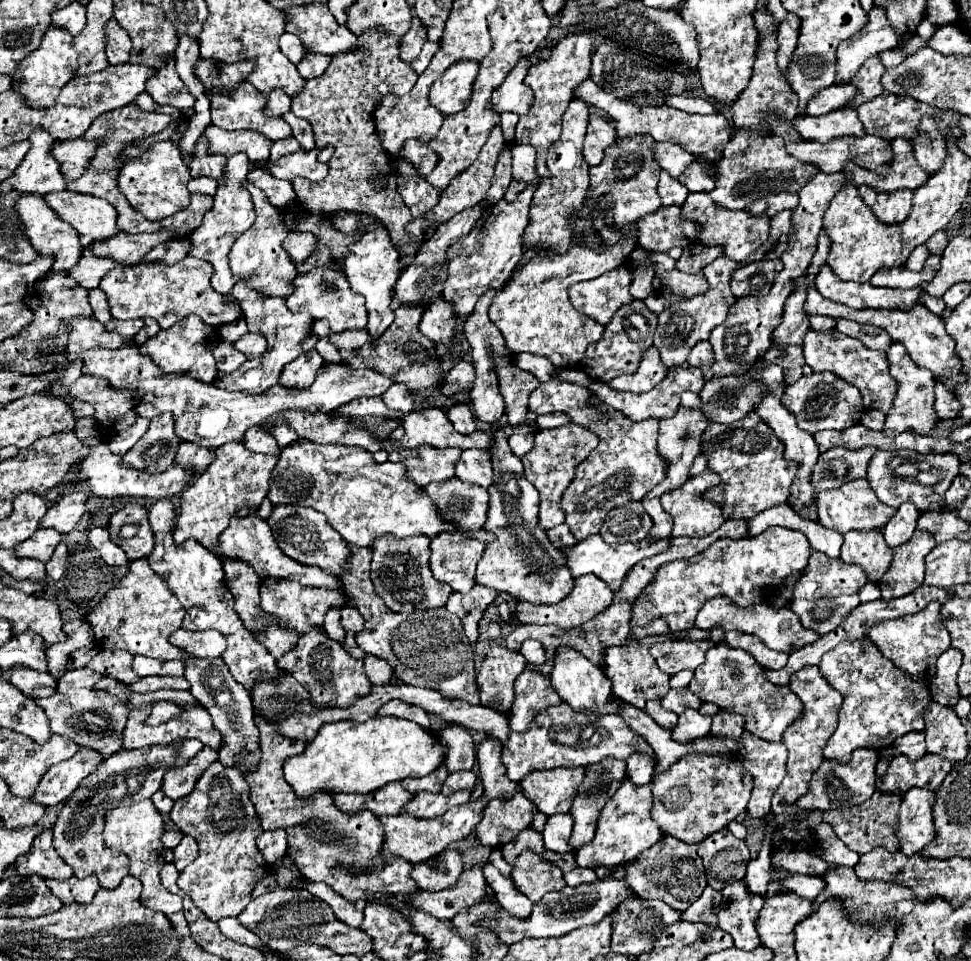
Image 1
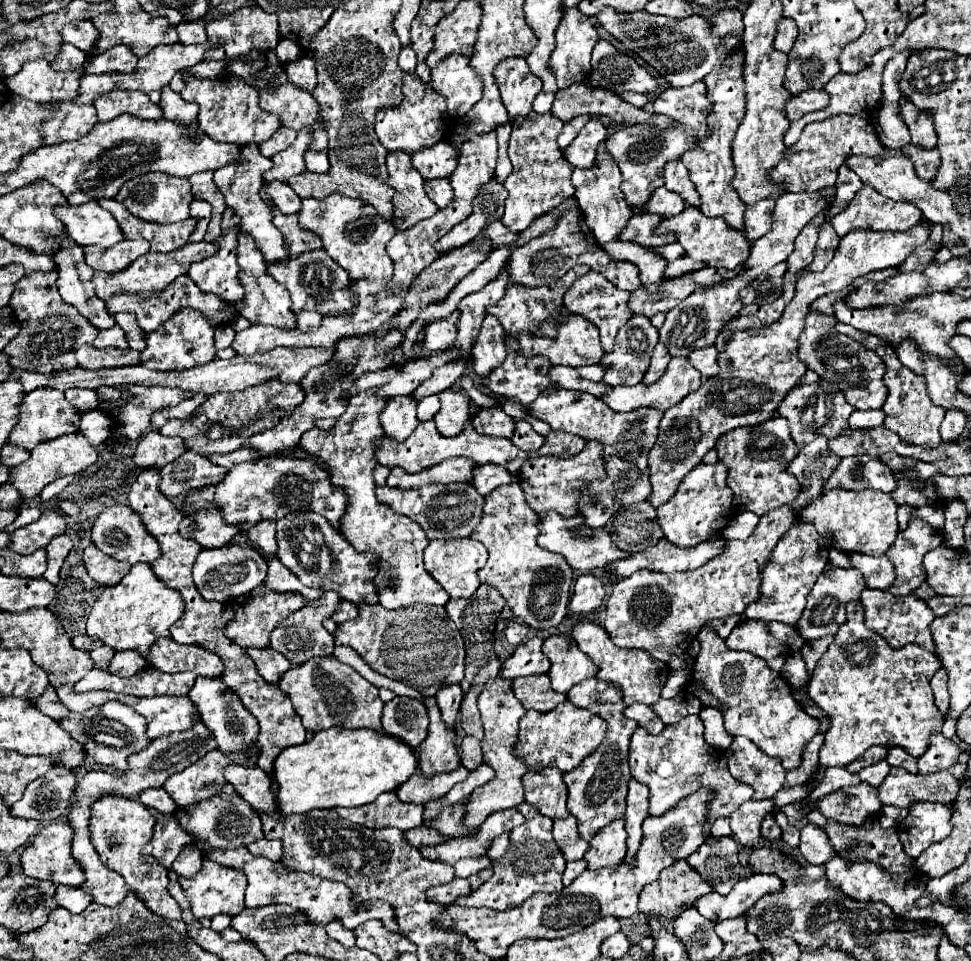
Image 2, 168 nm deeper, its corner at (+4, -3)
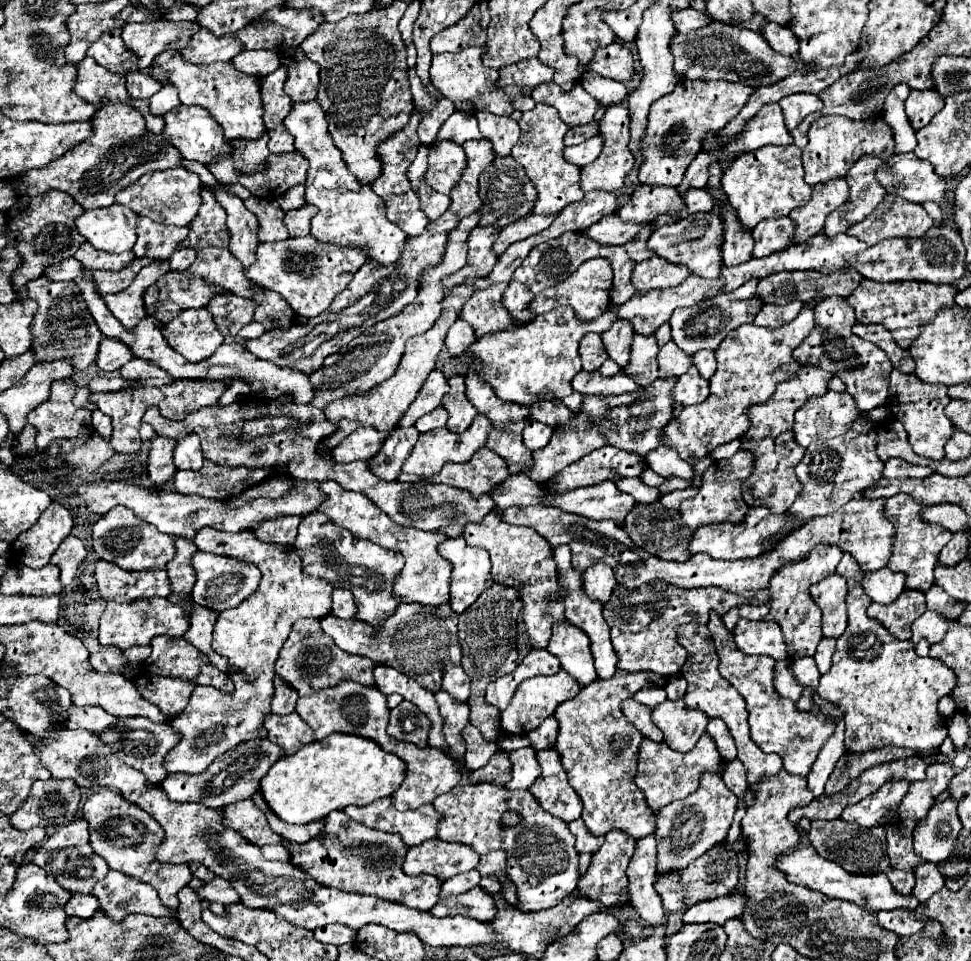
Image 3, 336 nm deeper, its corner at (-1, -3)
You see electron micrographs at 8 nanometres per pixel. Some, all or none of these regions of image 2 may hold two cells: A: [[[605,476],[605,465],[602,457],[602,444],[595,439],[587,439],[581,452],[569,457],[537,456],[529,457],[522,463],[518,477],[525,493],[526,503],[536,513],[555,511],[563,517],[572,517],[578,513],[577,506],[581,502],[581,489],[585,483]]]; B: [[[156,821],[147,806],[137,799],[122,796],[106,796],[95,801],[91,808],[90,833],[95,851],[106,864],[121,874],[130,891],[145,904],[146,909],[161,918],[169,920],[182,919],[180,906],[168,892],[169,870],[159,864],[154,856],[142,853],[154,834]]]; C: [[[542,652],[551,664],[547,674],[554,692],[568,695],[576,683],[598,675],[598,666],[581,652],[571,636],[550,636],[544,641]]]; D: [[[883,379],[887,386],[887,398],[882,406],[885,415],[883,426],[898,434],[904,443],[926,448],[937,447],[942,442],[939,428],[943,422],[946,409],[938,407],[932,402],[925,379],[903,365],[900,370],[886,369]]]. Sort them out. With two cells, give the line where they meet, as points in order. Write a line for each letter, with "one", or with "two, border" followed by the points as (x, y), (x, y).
A: one
B: one
C: one
D: one

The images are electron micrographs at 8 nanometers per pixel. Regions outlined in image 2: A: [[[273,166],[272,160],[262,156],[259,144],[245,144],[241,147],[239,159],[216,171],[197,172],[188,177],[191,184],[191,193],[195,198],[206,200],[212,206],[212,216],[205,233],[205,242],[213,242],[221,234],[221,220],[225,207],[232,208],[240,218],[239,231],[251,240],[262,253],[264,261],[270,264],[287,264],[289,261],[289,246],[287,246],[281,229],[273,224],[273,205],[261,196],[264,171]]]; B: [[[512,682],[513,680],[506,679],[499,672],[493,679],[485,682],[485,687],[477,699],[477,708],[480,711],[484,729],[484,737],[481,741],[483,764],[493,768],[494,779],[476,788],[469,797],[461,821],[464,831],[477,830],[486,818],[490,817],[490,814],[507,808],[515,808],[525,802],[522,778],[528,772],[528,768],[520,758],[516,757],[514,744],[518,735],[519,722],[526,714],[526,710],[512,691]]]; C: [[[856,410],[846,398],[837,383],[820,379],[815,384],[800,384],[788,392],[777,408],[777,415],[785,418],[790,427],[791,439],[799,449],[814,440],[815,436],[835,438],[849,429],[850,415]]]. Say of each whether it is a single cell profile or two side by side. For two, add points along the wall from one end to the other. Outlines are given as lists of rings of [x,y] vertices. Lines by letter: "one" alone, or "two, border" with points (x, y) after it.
A: two, border (213, 171), (213, 182), (221, 193), (225, 206)
B: one
C: one

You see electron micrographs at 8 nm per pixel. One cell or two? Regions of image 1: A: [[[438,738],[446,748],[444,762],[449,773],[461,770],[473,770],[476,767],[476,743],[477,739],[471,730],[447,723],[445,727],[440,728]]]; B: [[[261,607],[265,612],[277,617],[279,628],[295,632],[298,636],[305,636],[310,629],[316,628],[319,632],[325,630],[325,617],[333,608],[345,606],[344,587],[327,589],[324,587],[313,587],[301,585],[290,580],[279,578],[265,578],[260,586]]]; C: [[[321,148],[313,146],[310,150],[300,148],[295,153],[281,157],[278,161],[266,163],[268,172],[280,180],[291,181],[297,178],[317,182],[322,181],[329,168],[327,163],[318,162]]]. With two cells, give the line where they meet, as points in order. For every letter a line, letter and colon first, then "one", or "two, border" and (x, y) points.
A: one
B: one
C: one

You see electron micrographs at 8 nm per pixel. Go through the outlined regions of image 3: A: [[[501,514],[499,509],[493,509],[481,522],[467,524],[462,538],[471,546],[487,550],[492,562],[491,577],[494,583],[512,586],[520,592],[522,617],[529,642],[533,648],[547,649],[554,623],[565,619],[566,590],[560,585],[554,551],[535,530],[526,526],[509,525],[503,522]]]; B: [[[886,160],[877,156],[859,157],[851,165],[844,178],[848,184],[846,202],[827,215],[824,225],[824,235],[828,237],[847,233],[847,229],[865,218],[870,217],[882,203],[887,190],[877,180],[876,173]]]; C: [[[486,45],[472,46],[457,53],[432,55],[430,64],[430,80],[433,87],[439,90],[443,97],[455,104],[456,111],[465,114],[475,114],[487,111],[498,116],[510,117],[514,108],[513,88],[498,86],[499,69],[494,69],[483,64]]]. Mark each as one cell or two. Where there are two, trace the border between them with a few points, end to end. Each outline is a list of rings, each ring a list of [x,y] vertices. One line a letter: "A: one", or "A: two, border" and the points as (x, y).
A: one
B: one
C: one

